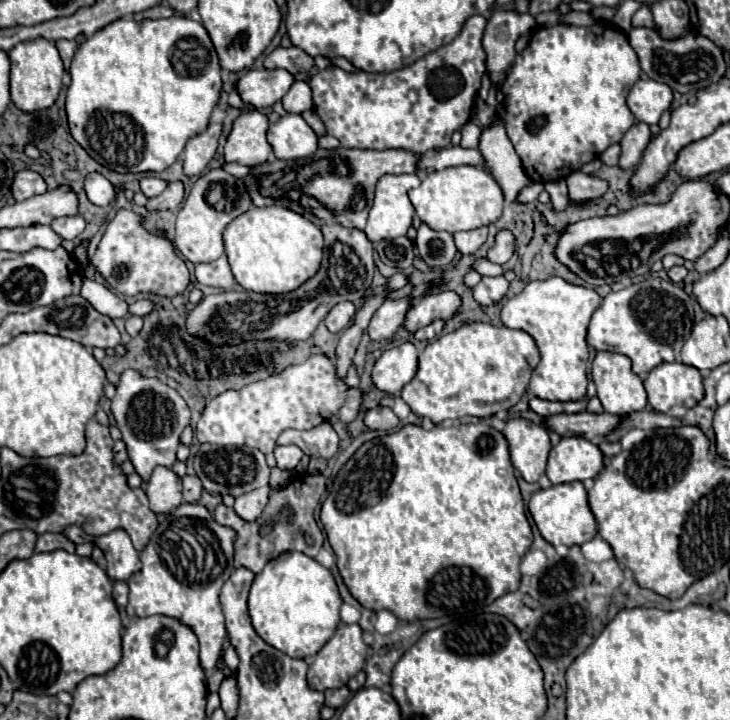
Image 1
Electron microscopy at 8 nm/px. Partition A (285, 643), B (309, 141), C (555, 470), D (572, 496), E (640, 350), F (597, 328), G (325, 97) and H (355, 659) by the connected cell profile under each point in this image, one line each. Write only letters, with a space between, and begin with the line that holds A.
A
B
C
D
E F
G
H

